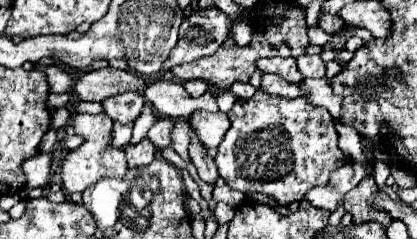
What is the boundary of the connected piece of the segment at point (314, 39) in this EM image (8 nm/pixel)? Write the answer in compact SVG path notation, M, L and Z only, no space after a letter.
M317 25L315 27L309 27L309 43L311 45L327 45L331 39L331 35L327 35L323 29L319 29Z

